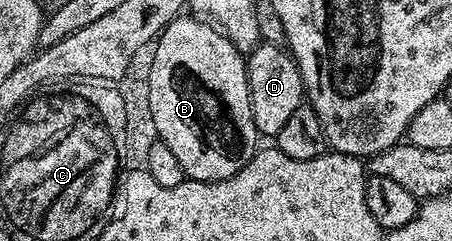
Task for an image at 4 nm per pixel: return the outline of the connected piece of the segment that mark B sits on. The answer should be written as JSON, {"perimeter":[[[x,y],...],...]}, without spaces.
{"perimeter":[[[178,16],[161,31],[156,39],[153,50],[153,63],[149,66],[149,102],[147,109],[151,112],[151,116],[155,120],[155,128],[160,141],[167,144],[167,148],[171,148],[171,152],[175,152],[175,157],[179,160],[179,165],[183,167],[186,179],[195,182],[218,182],[224,178],[235,176],[235,172],[239,172],[245,167],[253,155],[259,149],[259,135],[255,128],[255,120],[251,116],[251,96],[249,95],[249,71],[247,69],[246,59],[240,50],[235,48],[235,44],[231,44],[231,40],[216,25],[210,24],[208,21],[202,20],[200,17],[185,18],[186,16]]]}

